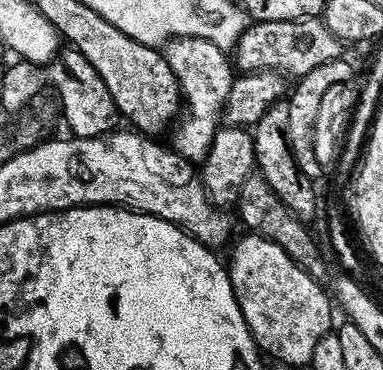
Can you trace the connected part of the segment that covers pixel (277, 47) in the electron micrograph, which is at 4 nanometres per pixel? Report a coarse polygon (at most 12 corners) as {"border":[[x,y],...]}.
{"border":[[318,17],[247,24],[232,50],[243,74],[297,79],[343,56]]}

